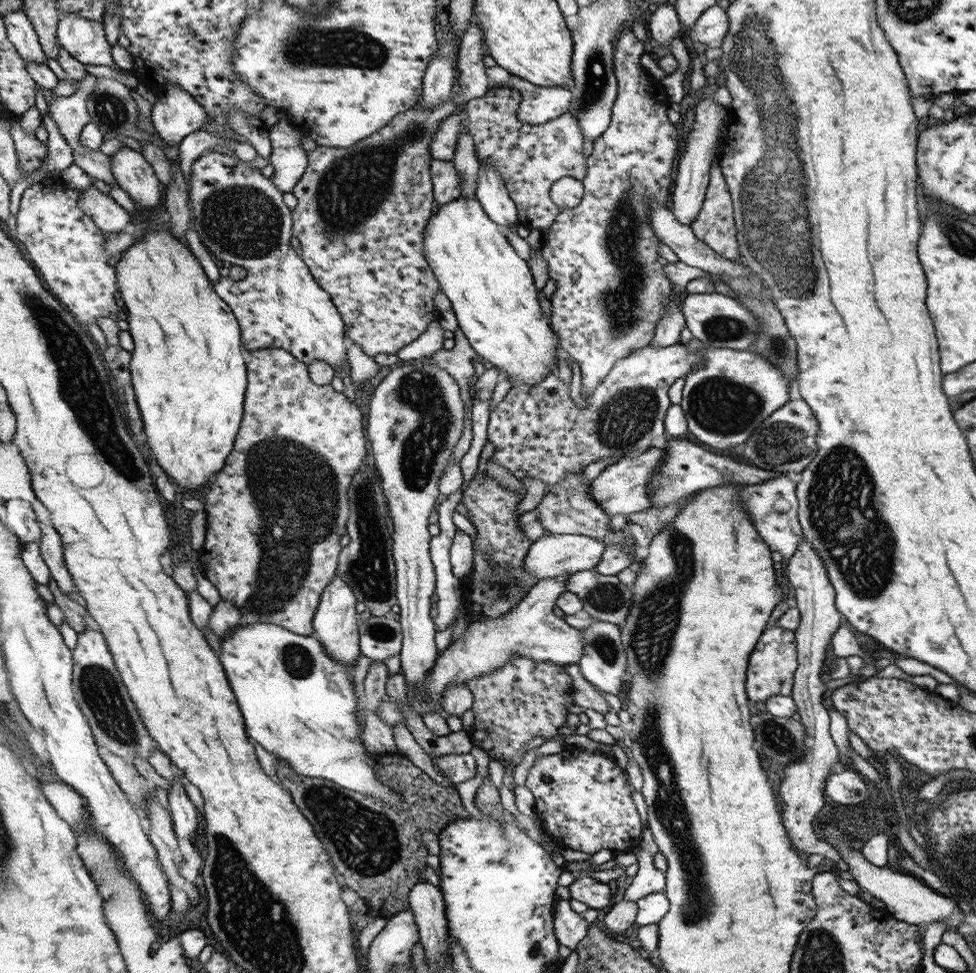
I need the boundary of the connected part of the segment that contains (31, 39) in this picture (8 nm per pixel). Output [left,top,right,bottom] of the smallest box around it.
[3,8,47,64]

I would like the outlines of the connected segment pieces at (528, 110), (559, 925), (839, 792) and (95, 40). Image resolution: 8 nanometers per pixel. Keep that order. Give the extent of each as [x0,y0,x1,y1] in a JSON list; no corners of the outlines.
[[510,75,572,124],[555,895,589,951],[825,770,870,806],[57,12,115,66]]

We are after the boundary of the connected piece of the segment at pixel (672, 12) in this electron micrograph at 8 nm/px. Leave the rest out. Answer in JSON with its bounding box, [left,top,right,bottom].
[648,5,684,52]

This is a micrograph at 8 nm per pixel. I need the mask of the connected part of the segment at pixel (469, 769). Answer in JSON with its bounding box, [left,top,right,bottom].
[432,753,477,786]

